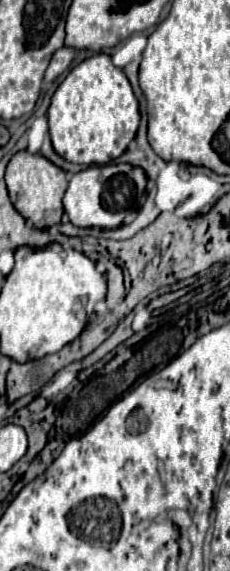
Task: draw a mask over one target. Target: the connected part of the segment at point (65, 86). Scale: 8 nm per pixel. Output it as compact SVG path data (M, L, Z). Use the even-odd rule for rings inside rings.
M96 53L76 65L58 85L48 109L54 151L66 161L82 165L106 165L118 159L134 139L138 123L140 109L132 85L106 53Z

